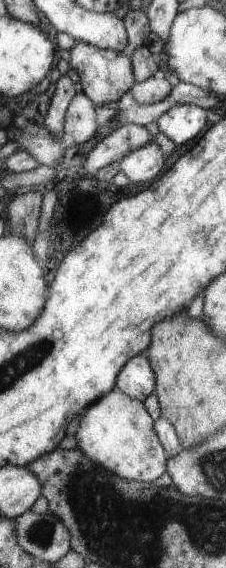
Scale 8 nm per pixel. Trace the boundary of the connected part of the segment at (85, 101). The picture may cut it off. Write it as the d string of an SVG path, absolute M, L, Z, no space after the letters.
M82 92L77 93L69 104L65 116L65 137L72 143L85 144L94 137L96 131L98 123L95 106Z

